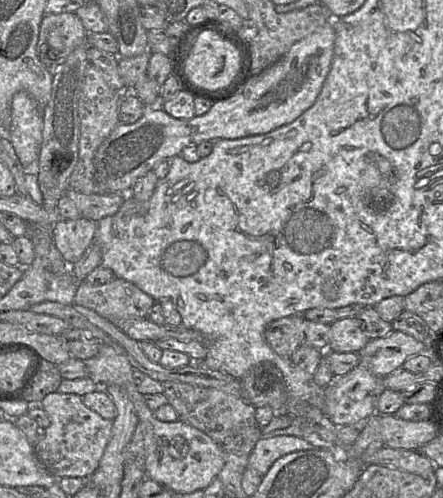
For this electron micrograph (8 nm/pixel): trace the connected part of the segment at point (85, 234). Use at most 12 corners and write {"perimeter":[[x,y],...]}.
{"perimeter":[[61,219],[54,244],[72,265],[94,242],[97,223]]}

